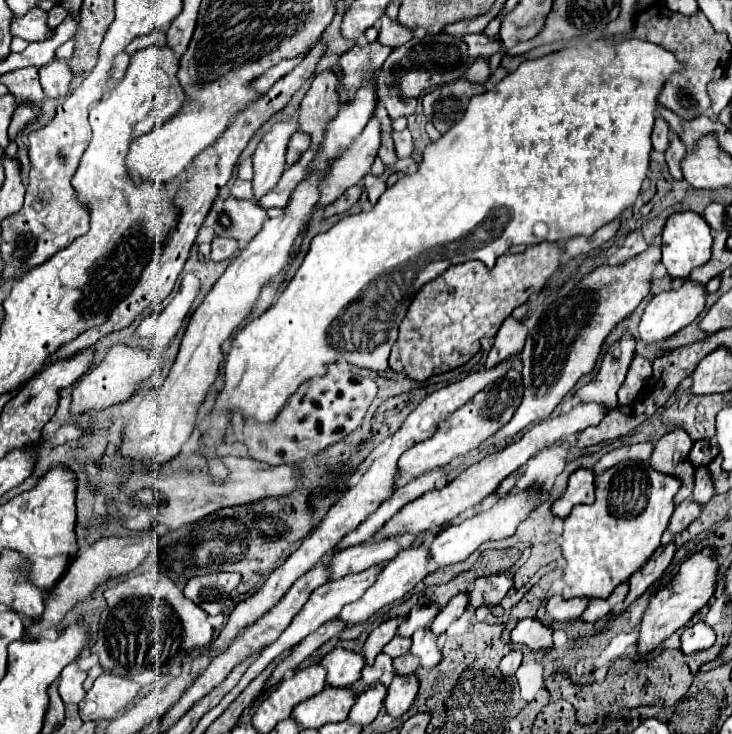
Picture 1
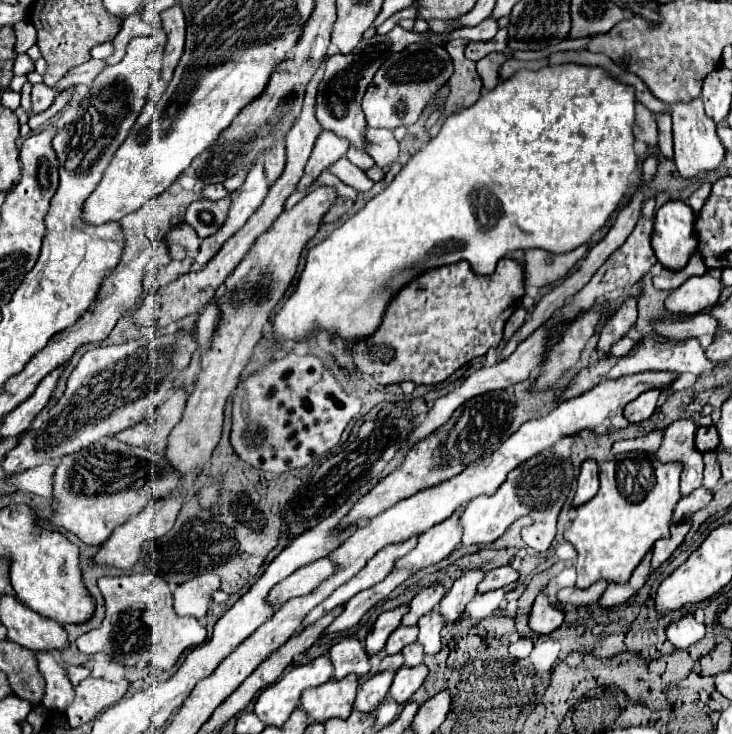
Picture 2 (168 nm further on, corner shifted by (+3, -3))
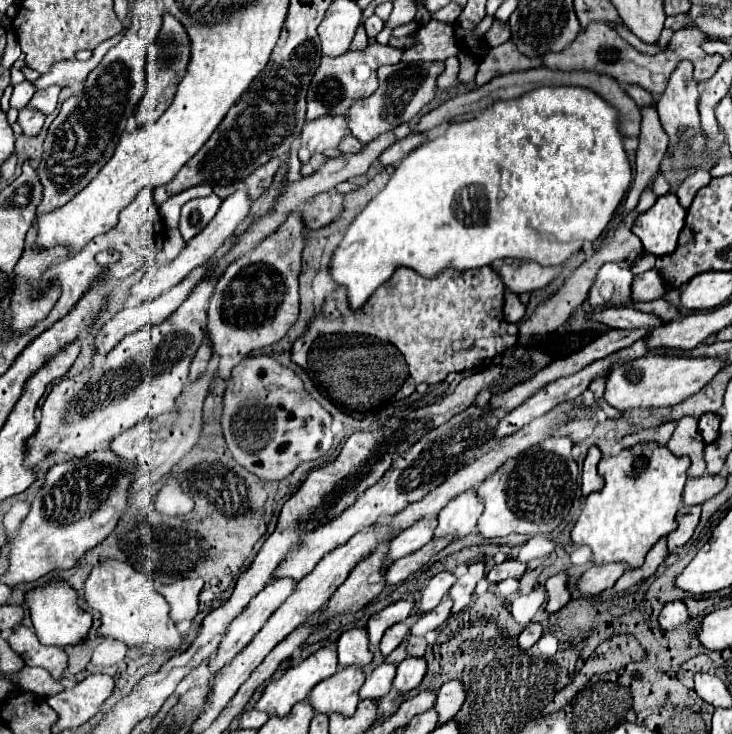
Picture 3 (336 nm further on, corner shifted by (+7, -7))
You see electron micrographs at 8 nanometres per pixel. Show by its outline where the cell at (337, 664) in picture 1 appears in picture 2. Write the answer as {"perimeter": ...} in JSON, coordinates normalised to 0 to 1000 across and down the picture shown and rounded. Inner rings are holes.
{"perimeter":[[[469,869],[449,886],[449,896],[458,907],[458,924],[466,926],[474,918],[496,921],[507,913],[504,891],[499,888],[499,880],[488,869]]]}

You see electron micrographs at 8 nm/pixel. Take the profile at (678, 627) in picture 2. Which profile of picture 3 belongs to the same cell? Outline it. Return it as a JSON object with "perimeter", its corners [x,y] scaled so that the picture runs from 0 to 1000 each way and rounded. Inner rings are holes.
{"perimeter":[[[917,820],[911,823],[903,837],[900,837],[900,850],[908,861],[917,861],[922,856],[928,856],[930,850],[936,850],[941,845],[941,837],[939,837],[939,828],[933,820]]]}

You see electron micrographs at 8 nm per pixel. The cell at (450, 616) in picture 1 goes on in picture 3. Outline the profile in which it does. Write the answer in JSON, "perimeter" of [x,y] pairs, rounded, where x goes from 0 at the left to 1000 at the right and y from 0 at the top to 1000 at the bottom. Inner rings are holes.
{"perimeter":[[[652,766],[652,768],[643,768],[641,777],[616,798],[613,804],[613,815],[619,817],[619,828],[616,828],[616,837],[624,837],[630,834],[641,817],[643,817],[643,809],[652,798],[652,793],[663,785],[663,777],[660,777],[660,768]]]}

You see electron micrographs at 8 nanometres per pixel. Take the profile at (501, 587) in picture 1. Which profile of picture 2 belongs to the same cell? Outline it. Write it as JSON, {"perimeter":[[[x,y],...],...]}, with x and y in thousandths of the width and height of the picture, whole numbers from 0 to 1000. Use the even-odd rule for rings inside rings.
{"perimeter":[[[684,771],[684,774],[676,774],[671,779],[665,779],[663,790],[654,796],[654,807],[668,807],[668,804],[679,804],[679,801],[687,801],[698,793],[704,793],[709,787],[709,779],[698,771]]]}

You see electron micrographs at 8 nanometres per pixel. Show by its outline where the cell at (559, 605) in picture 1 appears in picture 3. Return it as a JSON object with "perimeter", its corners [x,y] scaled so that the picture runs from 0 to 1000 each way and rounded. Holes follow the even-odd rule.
{"perimeter":[[[827,768],[827,771],[807,771],[791,790],[788,804],[799,812],[818,812],[821,807],[837,801],[843,787],[857,777],[854,768]]]}

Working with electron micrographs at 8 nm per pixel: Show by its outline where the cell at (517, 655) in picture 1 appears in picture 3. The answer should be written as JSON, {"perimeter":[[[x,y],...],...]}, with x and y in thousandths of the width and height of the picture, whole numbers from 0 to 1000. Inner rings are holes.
{"perimeter":[[[723,850],[712,864],[709,864],[709,869],[706,869],[706,875],[709,875],[709,883],[712,886],[723,886],[734,872],[736,872],[736,866],[739,866],[739,861],[742,861],[742,856],[739,856],[739,850]]]}

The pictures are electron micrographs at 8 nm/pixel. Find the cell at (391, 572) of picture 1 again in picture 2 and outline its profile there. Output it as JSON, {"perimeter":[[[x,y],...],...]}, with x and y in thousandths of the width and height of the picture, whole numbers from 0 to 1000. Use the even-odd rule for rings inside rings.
{"perimeter":[[[622,695],[622,700],[611,706],[611,711],[600,711],[589,722],[575,728],[572,741],[556,757],[551,757],[540,768],[540,774],[561,774],[564,779],[570,779],[575,774],[583,774],[586,768],[597,768],[611,760],[630,741],[633,722],[627,706],[630,695]]]}

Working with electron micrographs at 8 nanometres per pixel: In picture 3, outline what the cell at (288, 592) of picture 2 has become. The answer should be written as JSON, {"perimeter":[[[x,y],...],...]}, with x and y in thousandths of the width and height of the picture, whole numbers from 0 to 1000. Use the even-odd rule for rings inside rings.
{"perimeter":[[[398,787],[370,790],[340,820],[340,826],[332,831],[332,837],[327,837],[313,850],[310,864],[305,866],[305,872],[299,877],[296,894],[283,902],[288,918],[294,918],[294,913],[299,913],[310,902],[316,902],[316,896],[327,886],[332,886],[337,880],[337,875],[343,875],[343,869],[359,856],[359,847],[365,847],[365,842],[387,823],[387,817],[392,817],[392,812],[398,812],[403,798],[406,798],[406,790],[398,790]]]}

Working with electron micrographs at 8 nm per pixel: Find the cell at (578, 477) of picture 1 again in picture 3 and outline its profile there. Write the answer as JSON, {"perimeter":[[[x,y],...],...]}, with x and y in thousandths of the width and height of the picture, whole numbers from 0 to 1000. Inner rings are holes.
{"perimeter":[[[813,608],[805,610],[805,619],[802,619],[799,635],[796,635],[796,649],[794,649],[794,654],[796,654],[796,662],[794,662],[796,676],[805,676],[807,670],[818,670],[824,665],[824,654],[816,646],[818,627],[821,627],[818,610],[813,610]]]}

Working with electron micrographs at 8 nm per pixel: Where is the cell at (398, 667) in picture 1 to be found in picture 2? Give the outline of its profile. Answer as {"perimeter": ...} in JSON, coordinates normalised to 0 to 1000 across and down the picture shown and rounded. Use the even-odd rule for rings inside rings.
{"perimeter":[[[564,875],[551,886],[551,894],[556,907],[572,907],[578,902],[578,880],[572,875]]]}

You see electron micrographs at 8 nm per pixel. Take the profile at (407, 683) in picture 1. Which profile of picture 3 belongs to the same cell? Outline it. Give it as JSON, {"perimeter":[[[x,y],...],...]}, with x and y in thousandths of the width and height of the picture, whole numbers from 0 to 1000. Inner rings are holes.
{"perimeter":[[[556,894],[545,907],[542,907],[542,921],[537,926],[537,937],[548,946],[561,943],[570,937],[583,916],[583,905],[578,896],[561,896]]]}

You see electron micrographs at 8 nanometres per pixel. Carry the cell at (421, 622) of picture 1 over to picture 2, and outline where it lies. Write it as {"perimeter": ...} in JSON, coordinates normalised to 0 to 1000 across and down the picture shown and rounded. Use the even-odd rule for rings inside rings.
{"perimeter":[[[592,796],[592,798],[586,798],[586,801],[575,804],[575,807],[561,817],[559,834],[551,839],[551,850],[553,850],[553,853],[567,853],[578,837],[583,837],[586,831],[592,831],[592,828],[602,820],[605,809],[608,809],[608,801],[600,798],[600,796]]]}

